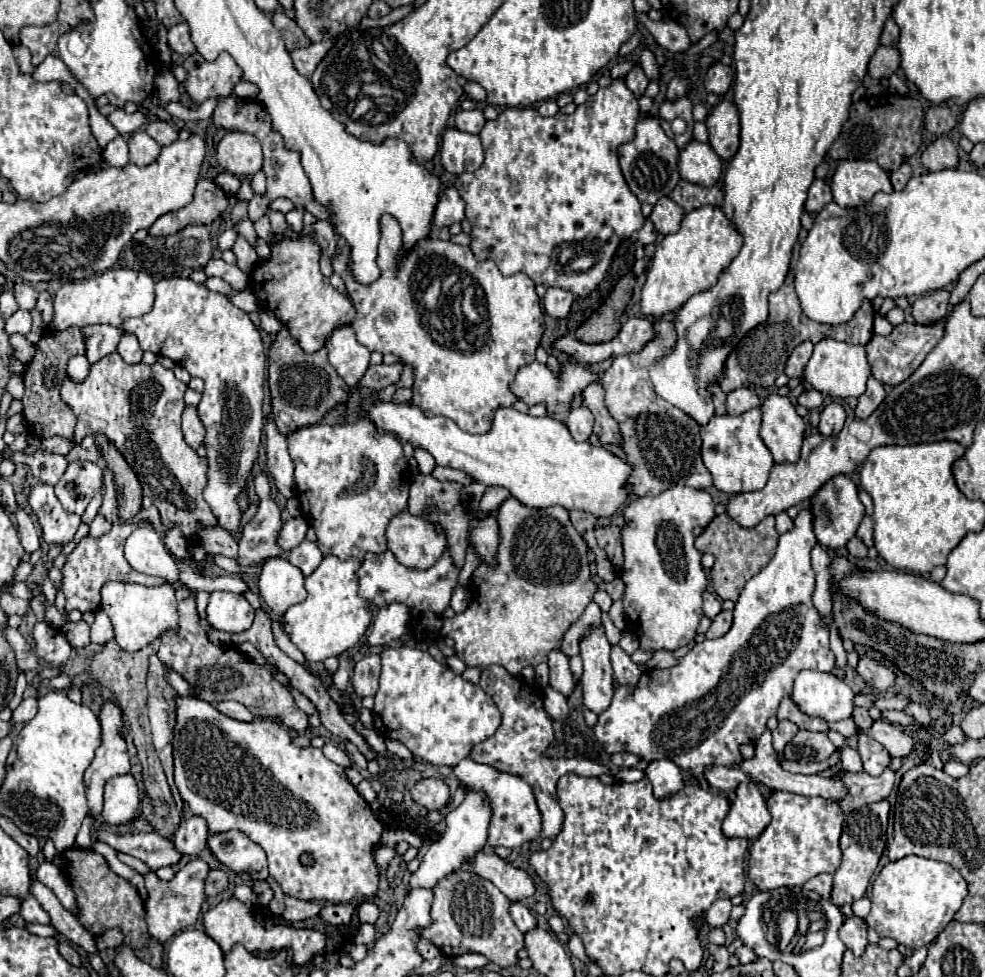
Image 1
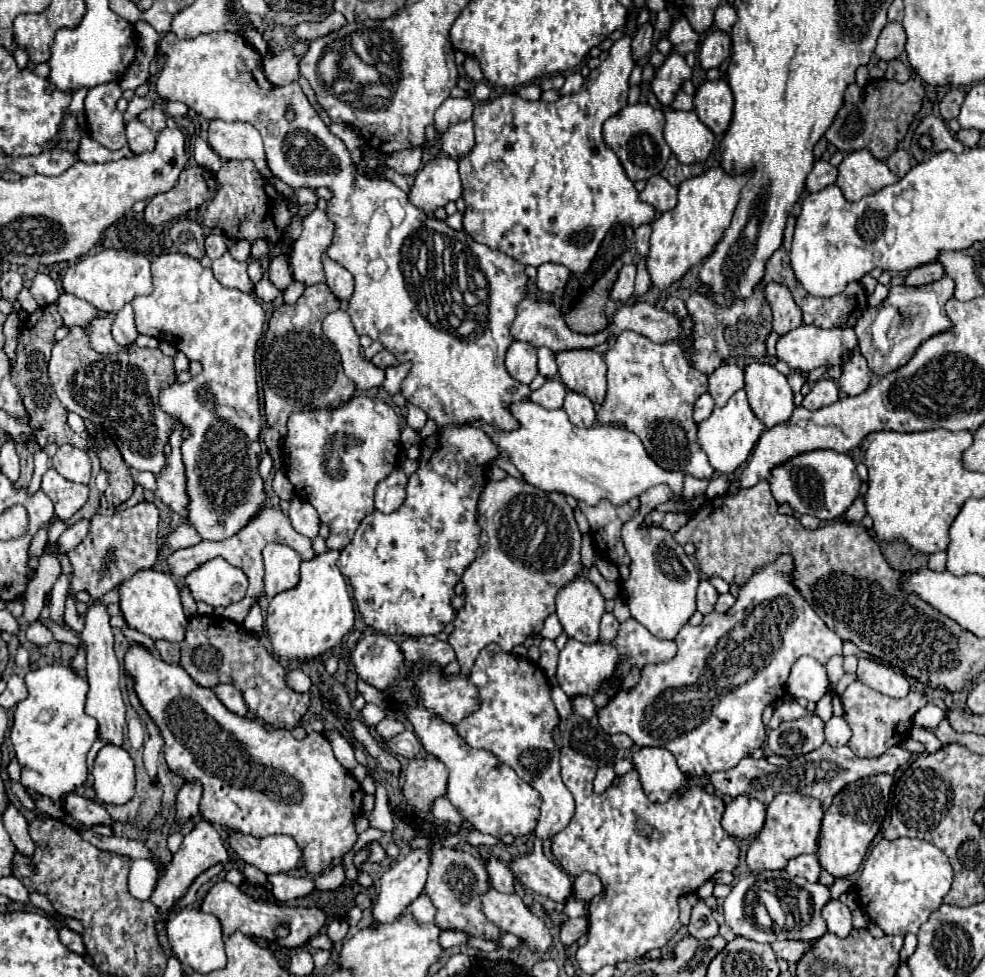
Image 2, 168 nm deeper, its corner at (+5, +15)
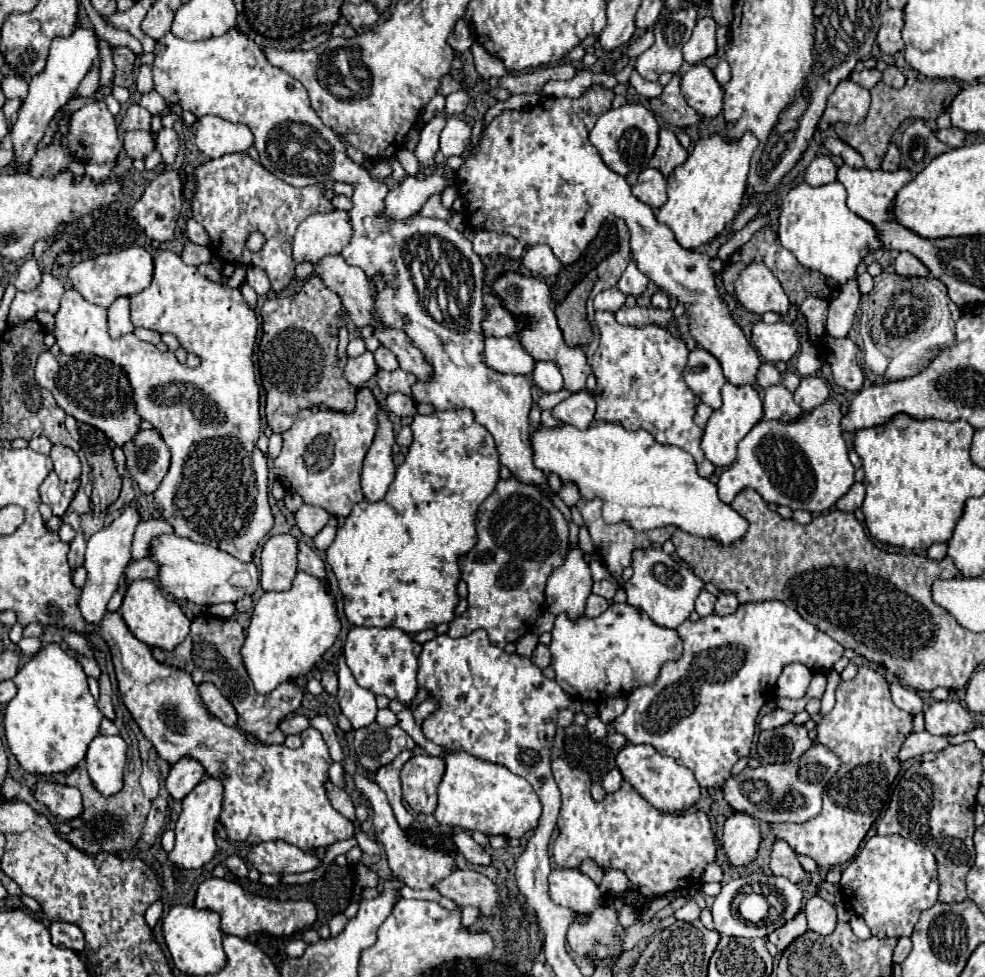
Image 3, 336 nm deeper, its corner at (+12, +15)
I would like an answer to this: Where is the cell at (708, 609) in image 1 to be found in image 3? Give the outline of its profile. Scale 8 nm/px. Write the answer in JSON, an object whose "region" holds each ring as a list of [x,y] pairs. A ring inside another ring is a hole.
{"region":[[[702,590],[698,600],[696,600],[696,612],[700,616],[710,616],[714,612],[714,604],[716,604],[716,596],[706,592],[706,590]]]}

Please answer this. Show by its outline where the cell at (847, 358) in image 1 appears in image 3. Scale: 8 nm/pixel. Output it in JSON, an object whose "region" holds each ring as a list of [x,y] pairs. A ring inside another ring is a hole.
{"region":[[[758,320],[752,324],[752,342],[764,362],[788,362],[800,346],[800,332],[782,320],[776,324]]]}

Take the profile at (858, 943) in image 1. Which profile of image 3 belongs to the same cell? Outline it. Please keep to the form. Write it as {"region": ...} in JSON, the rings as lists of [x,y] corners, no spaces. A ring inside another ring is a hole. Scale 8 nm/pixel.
{"region":[[[814,894],[806,902],[804,912],[808,916],[808,930],[814,930],[822,936],[828,936],[830,932],[834,932],[834,928],[836,928],[836,910],[830,902],[826,902],[818,894]]]}

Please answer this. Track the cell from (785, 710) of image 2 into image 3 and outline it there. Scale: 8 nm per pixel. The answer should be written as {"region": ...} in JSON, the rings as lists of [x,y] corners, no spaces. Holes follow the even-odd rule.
{"region":[[[776,708],[776,710],[768,712],[768,714],[764,714],[760,718],[760,724],[758,726],[760,726],[760,730],[770,730],[770,728],[778,728],[782,724],[788,724],[792,718],[794,718],[792,712],[786,712],[786,710]]]}

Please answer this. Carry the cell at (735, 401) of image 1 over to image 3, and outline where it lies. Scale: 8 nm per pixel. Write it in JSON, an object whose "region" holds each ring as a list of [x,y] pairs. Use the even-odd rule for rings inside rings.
{"region":[[[694,348],[688,354],[688,364],[682,372],[682,378],[686,380],[686,386],[710,408],[718,410],[722,406],[720,400],[720,388],[724,386],[726,378],[722,374],[722,368],[718,360],[706,352],[704,348]]]}

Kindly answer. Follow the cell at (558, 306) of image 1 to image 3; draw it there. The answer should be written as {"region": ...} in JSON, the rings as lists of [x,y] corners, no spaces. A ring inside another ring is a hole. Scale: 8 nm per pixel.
{"region":[[[534,244],[534,246],[530,246],[530,248],[524,252],[522,262],[524,262],[524,266],[526,266],[534,276],[540,276],[540,278],[558,274],[558,270],[560,270],[560,266],[562,266],[560,260],[552,254],[550,246],[546,246],[546,244]]]}

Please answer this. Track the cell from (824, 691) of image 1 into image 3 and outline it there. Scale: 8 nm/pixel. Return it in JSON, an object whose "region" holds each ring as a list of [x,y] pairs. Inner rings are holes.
{"region":[[[792,662],[782,670],[776,684],[776,694],[788,698],[802,698],[806,694],[810,680],[812,680],[812,670],[800,662]]]}

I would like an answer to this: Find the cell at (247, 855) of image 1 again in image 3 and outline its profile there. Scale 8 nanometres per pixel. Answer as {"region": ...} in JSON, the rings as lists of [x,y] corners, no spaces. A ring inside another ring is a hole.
{"region":[[[280,840],[254,846],[246,858],[260,874],[302,874],[322,864],[316,852],[304,852]]]}

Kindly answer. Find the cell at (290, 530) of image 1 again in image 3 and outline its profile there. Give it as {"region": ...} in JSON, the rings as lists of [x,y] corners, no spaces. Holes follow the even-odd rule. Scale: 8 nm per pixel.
{"region":[[[304,504],[298,512],[296,512],[296,526],[310,538],[314,538],[330,520],[330,514],[324,508],[318,506],[308,506]]]}

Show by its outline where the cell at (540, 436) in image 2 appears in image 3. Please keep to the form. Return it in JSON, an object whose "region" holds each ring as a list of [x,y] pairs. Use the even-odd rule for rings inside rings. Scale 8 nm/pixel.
{"region":[[[600,422],[586,430],[570,424],[560,428],[538,428],[532,432],[534,466],[554,472],[562,482],[576,482],[582,498],[602,498],[606,524],[626,522],[636,532],[676,526],[692,536],[716,540],[722,546],[736,544],[748,530],[748,520],[718,498],[714,482],[698,476],[694,458],[668,444],[658,444],[646,430],[630,432],[620,424]]]}

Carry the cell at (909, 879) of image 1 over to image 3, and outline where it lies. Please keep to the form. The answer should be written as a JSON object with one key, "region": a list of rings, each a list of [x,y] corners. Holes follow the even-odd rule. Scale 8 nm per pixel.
{"region":[[[876,834],[868,838],[864,848],[844,868],[840,892],[844,902],[852,906],[854,914],[864,918],[872,936],[910,936],[920,918],[914,916],[914,912],[932,908],[938,902],[938,872],[934,854],[910,838],[902,838],[898,834]]]}

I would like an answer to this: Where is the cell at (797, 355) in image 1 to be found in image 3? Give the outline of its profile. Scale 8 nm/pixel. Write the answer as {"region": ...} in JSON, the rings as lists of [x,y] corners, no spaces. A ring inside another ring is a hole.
{"region":[[[762,262],[748,264],[736,278],[734,288],[742,306],[754,314],[786,314],[790,308],[788,296],[778,284],[778,278]]]}

